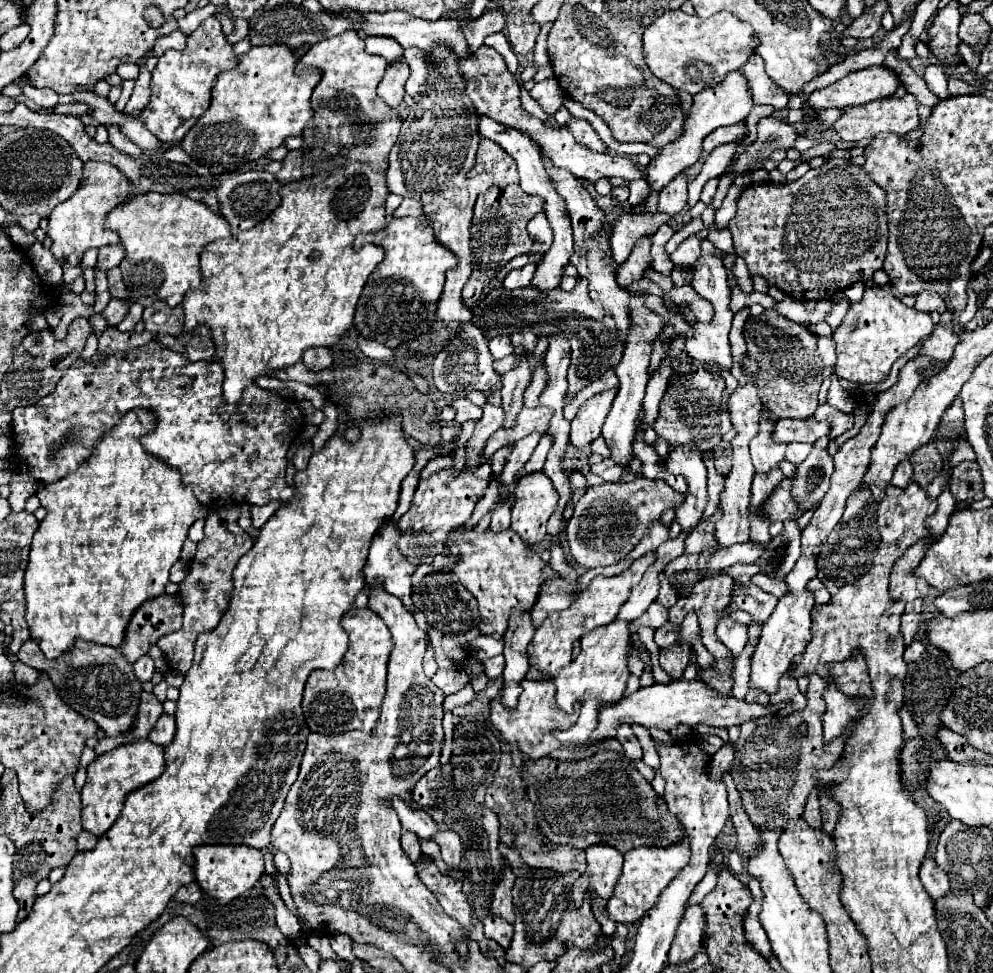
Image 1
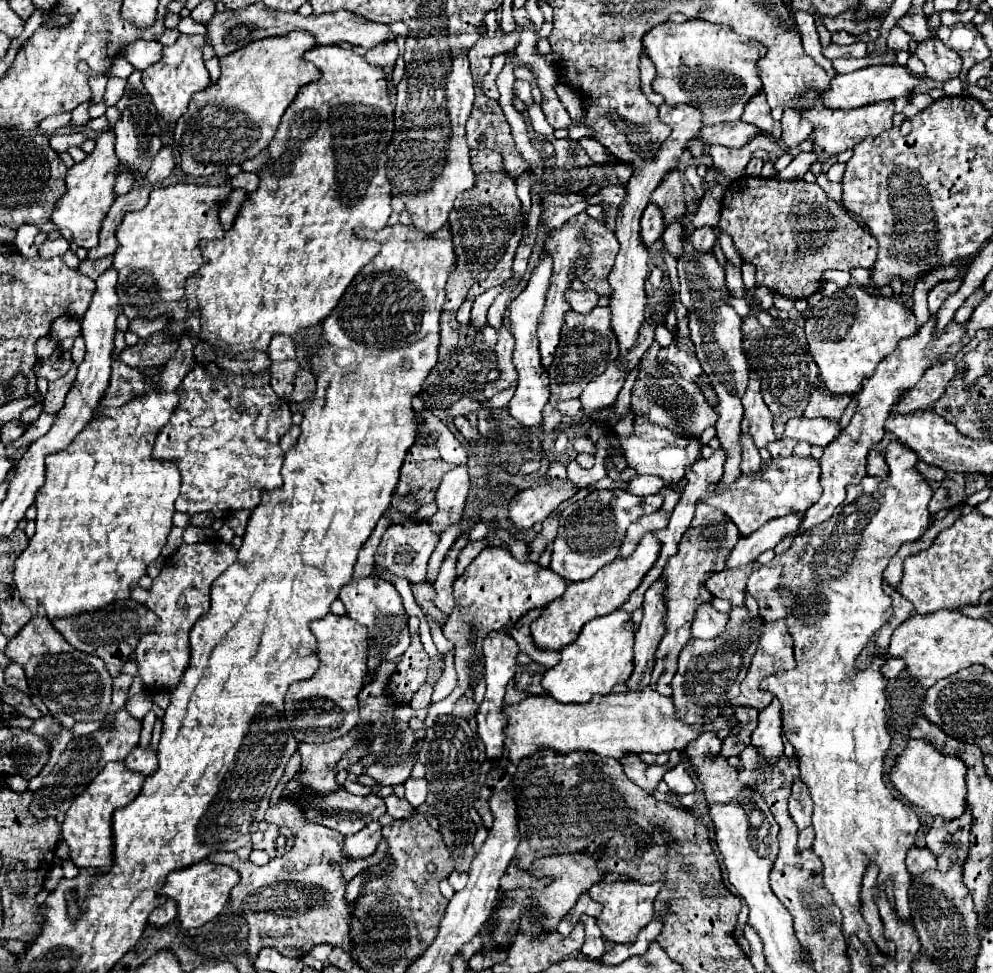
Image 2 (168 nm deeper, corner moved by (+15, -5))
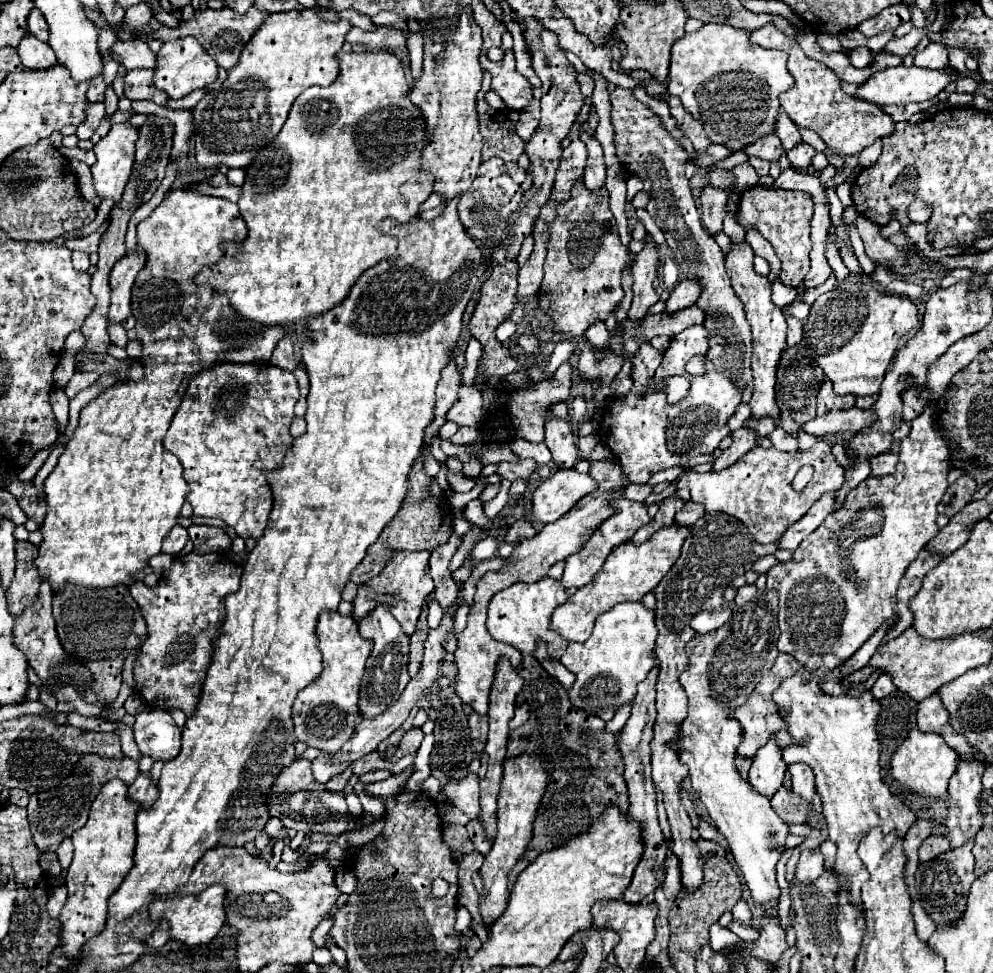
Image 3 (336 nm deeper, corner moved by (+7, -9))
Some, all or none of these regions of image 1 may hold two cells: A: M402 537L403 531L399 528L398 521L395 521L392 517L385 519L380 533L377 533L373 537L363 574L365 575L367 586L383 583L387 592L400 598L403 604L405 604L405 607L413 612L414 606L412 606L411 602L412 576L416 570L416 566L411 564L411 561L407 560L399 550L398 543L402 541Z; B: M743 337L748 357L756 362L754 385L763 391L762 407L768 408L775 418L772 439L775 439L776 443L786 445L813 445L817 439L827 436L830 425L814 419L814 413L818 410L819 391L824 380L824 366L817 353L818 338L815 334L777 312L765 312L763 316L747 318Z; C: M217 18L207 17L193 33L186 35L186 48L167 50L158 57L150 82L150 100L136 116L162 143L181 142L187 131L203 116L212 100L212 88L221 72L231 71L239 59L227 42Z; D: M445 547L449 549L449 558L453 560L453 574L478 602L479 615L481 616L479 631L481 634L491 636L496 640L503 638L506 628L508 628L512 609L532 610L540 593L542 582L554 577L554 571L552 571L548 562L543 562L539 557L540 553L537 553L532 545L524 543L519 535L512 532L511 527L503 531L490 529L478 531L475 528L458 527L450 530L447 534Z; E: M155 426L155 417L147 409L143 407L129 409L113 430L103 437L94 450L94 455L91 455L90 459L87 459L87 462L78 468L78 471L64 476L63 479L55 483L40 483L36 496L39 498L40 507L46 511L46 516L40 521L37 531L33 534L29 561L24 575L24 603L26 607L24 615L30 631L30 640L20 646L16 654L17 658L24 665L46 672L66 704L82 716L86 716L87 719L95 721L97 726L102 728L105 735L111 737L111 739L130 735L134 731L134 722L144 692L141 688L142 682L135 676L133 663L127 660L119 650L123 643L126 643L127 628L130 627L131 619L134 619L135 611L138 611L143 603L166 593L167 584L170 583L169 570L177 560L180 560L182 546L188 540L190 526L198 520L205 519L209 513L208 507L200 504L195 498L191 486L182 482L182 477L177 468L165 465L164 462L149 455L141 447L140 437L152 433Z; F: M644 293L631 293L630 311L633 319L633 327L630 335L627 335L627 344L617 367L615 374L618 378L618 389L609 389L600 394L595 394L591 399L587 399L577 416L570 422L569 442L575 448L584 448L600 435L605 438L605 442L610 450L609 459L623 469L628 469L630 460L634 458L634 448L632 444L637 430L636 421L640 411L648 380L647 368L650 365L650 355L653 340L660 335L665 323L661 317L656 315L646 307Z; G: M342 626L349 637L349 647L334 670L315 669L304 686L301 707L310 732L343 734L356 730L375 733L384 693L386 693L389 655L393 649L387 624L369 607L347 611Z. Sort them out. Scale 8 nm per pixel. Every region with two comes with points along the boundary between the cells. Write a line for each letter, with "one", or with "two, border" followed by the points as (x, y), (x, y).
A: one
B: two, border (813, 417), (794, 418), (775, 419)
C: one
D: one
E: two, border (30, 639), (35, 641), (48, 658), (70, 651), (79, 641), (110, 645), (118, 649)
F: two, border (617, 389), (611, 401), (610, 409), (603, 420), (601, 426), (602, 434)
G: one

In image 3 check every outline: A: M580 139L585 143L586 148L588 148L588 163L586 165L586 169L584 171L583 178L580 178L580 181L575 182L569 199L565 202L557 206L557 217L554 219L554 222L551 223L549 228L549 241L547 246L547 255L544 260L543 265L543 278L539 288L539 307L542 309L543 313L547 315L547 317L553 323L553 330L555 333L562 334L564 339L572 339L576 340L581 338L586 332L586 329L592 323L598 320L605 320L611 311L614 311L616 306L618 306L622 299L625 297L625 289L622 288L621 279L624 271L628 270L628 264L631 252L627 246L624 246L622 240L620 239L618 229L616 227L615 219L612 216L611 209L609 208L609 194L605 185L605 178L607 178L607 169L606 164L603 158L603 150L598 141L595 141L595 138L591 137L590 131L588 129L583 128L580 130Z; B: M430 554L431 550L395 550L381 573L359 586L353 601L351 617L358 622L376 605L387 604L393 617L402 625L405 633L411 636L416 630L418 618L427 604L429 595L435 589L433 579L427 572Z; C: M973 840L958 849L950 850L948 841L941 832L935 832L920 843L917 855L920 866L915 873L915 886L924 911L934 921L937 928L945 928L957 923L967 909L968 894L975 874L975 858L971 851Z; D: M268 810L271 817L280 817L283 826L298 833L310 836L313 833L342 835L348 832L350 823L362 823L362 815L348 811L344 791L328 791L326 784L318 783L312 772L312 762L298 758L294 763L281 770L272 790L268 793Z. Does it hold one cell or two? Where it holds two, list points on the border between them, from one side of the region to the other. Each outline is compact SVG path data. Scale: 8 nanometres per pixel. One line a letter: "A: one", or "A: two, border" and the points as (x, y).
A: two, border (583, 178), (583, 184), (589, 189), (596, 190), (603, 187)
B: one
C: two, border (949, 850), (926, 862), (920, 863)
D: one

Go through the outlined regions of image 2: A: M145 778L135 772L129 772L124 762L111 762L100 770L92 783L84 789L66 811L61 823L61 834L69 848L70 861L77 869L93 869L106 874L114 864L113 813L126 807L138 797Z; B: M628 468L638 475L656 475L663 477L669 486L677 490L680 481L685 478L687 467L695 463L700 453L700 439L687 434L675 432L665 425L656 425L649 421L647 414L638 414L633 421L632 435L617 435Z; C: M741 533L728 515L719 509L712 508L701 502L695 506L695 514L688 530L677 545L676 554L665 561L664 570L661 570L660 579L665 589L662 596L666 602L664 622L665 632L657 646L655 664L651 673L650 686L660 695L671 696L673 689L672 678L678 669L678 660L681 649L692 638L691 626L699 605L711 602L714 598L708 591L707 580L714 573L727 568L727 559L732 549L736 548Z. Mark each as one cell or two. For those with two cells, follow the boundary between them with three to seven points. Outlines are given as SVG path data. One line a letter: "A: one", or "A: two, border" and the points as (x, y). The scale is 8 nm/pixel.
A: one
B: one
C: one

